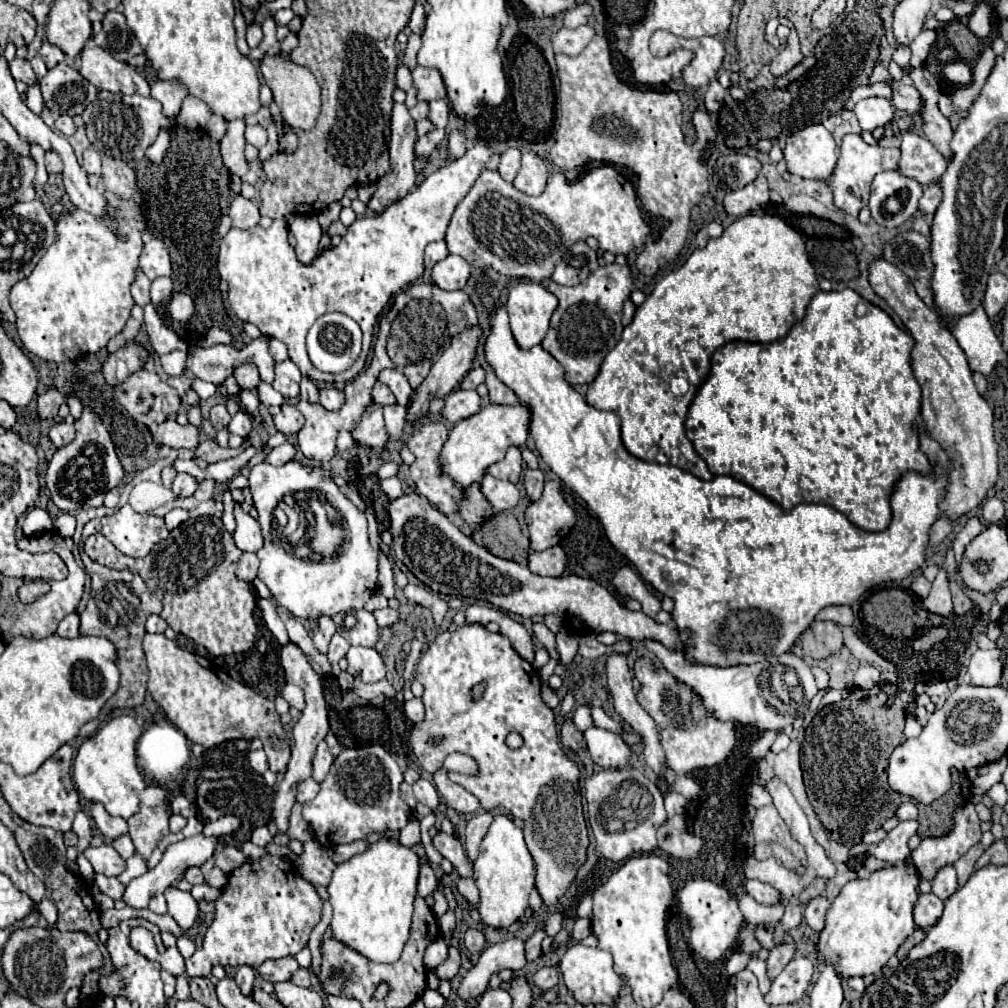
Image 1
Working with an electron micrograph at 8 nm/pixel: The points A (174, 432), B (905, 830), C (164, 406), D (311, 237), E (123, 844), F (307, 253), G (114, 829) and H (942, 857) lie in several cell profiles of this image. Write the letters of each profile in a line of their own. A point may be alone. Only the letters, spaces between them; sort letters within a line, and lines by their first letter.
A
B
C
D F
E
G
H

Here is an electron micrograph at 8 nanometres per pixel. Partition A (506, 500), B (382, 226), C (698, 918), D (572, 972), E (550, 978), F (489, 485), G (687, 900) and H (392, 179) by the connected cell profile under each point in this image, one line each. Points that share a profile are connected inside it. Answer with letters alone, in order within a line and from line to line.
A F
B
C G
D
E
H

